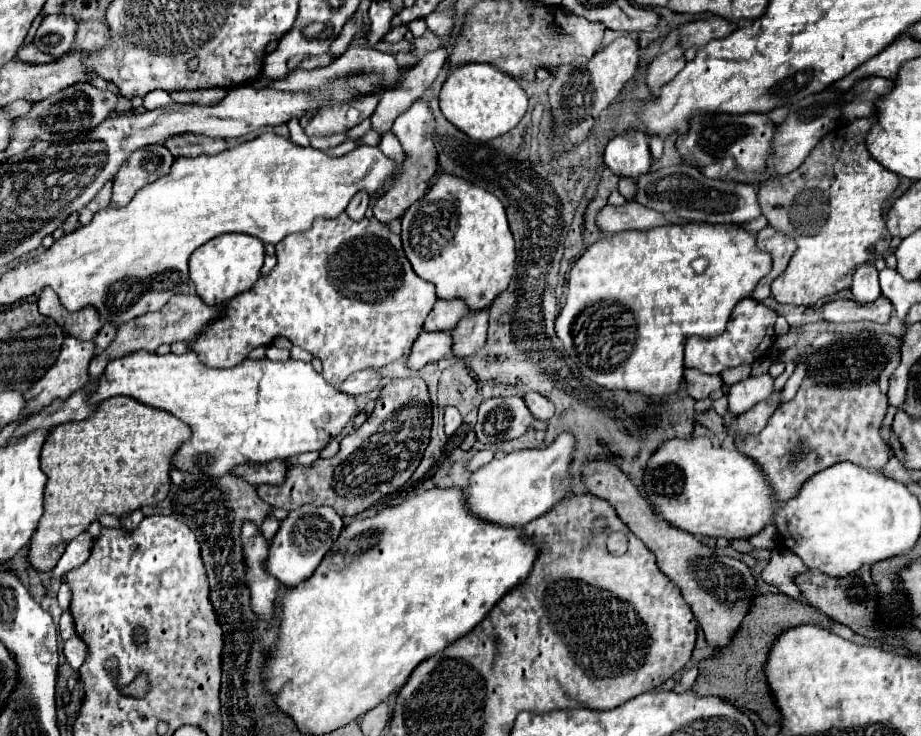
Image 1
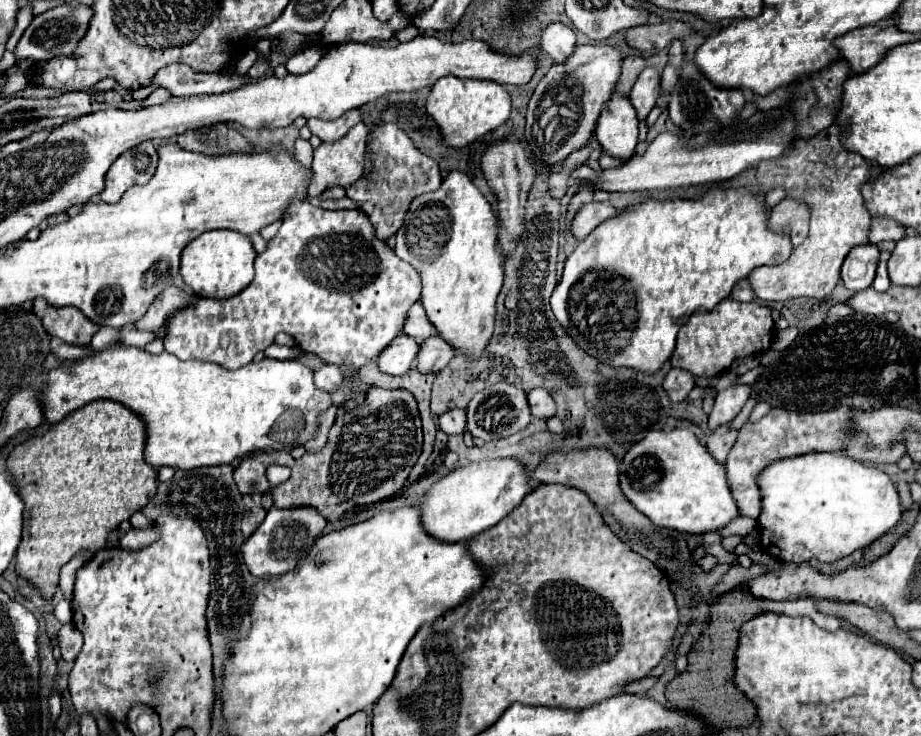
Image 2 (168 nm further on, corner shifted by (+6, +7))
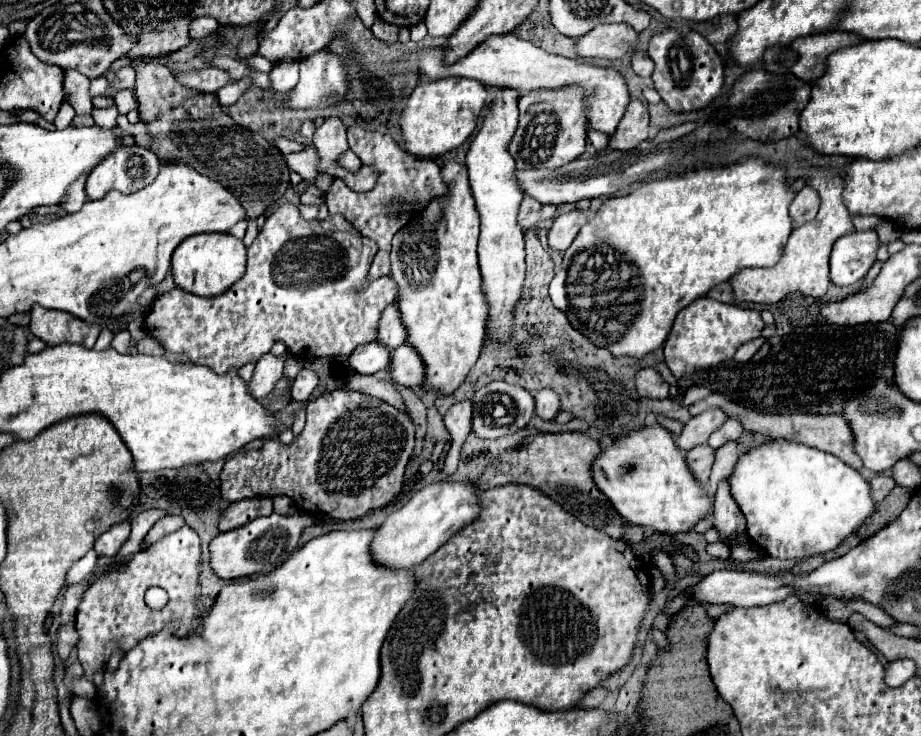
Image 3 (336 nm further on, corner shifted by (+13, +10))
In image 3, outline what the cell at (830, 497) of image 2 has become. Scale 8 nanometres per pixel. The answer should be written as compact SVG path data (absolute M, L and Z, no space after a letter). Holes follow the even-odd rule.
M790 440L766 442L742 452L728 476L728 484L732 498L746 516L748 538L774 558L808 558L830 552L840 546L846 536L856 532L858 526L876 510L876 502L870 498L870 484L860 476L860 472L834 454Z

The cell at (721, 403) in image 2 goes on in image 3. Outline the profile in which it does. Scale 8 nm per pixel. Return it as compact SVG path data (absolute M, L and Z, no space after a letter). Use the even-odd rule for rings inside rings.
M712 408L712 410L706 410L702 414L694 416L690 422L684 424L680 436L676 438L676 446L686 454L694 446L706 444L708 442L708 436L718 426L722 426L724 420L726 420L726 414L722 410L718 410L718 408Z

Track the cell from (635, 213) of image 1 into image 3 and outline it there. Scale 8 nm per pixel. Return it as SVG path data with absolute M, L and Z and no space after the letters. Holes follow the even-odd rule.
M572 210L572 212L560 214L560 216L554 220L552 228L548 230L548 246L550 246L552 250L564 252L564 250L572 244L572 240L576 238L580 226L582 226L586 220L588 220L588 216L586 216L584 212L580 212L580 210Z

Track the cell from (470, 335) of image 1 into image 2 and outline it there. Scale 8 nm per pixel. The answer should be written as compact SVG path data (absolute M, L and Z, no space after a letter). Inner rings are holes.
M433 335L421 343L421 351L415 359L415 367L423 373L425 371L437 373L455 357L455 353L457 353L455 347L445 343L441 335Z

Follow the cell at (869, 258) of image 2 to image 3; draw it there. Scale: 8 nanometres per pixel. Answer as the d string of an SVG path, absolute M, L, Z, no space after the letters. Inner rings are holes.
M854 230L836 240L830 254L830 280L838 286L860 282L876 262L876 230Z

